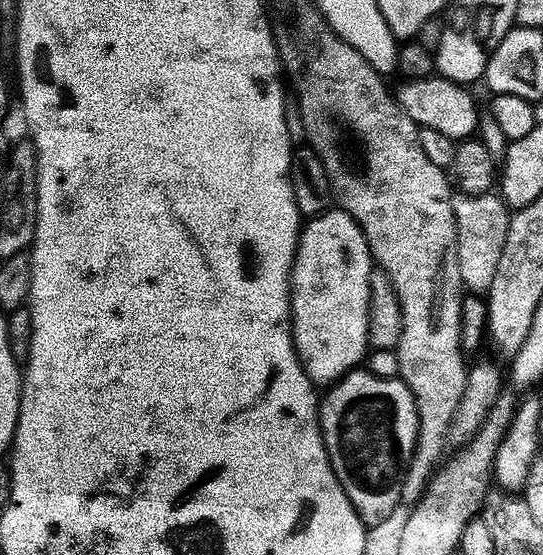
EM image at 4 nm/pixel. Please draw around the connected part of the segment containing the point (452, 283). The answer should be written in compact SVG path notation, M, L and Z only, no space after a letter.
M338 38L334 40L334 48L332 48L330 60L328 60L328 102L294 102L294 104L298 109L298 113L300 113L300 124L304 127L304 136L308 139L305 140L307 147L312 149L317 158L321 160L322 166L325 167L325 172L329 176L329 184L332 187L332 194L339 211L348 212L350 218L354 218L354 222L358 222L358 226L362 230L362 234L372 251L373 261L378 265L379 271L381 268L388 275L388 280L392 283L392 288L396 291L397 298L400 299L400 316L404 319L404 329L400 332L400 348L398 347L400 359L399 379L404 380L406 386L410 386L410 390L416 399L418 418L420 419L418 446L414 450L414 458L410 462L407 474L404 476L402 501L405 505L415 506L420 503L429 489L429 485L437 473L438 467L441 465L440 458L443 456L444 450L450 446L452 423L458 414L458 408L462 406L462 394L466 394L466 382L468 381L470 368L466 363L463 348L460 345L462 342L462 314L466 289L464 287L464 279L462 278L462 270L458 266L458 230L456 229L456 215L452 209L454 188L450 183L449 173L447 171L444 173L428 157L428 152L424 149L427 148L425 141L420 138L421 129L417 128L416 123L400 108L400 101L394 95L393 89L391 92L384 84L387 84L385 77L376 72L374 66L370 66L370 62L366 62L366 58L362 58L362 54L358 54L358 50L354 50L345 40Z

